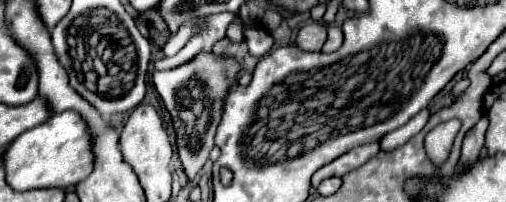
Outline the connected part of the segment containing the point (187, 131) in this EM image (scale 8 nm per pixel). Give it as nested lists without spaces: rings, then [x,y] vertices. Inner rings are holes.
[[[202,52],[202,54],[196,54],[186,64],[180,64],[166,72],[154,72],[154,76],[152,76],[156,90],[166,106],[166,110],[170,112],[174,132],[176,132],[178,158],[182,162],[182,170],[188,178],[188,182],[192,182],[196,178],[196,174],[208,160],[210,150],[214,148],[216,128],[218,128],[218,124],[222,120],[222,112],[224,112],[224,98],[232,90],[232,84],[236,84],[238,72],[240,72],[240,64],[236,60],[218,56],[214,52]]]

